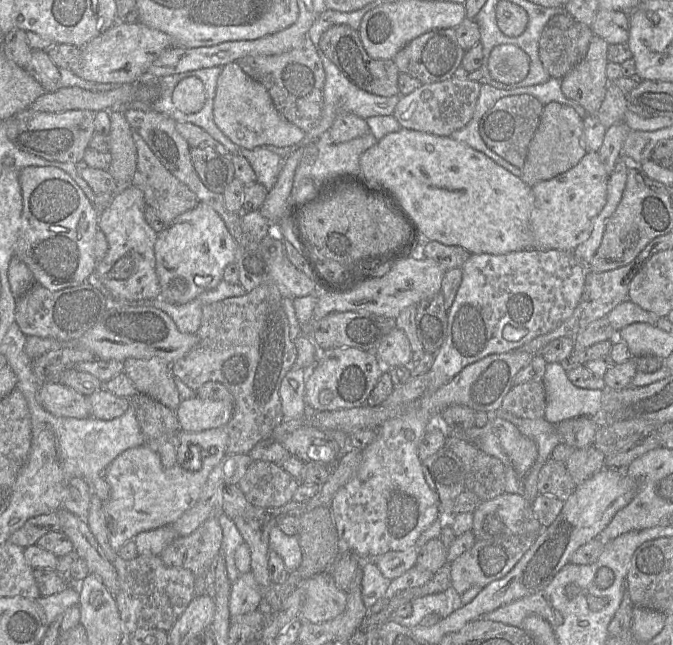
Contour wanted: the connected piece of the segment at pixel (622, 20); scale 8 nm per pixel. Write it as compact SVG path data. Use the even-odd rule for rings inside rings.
M598 9L590 29L593 35L604 39L609 45L627 43L629 39L628 14L621 10Z

